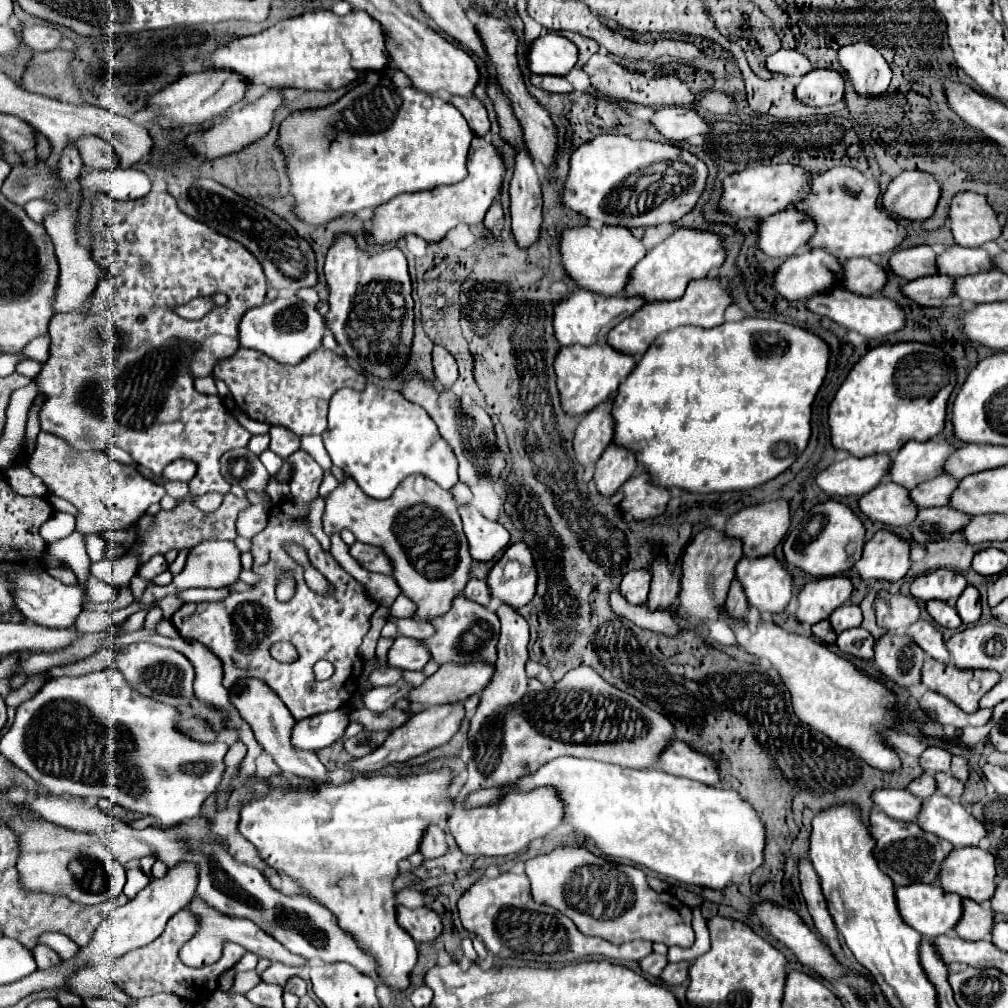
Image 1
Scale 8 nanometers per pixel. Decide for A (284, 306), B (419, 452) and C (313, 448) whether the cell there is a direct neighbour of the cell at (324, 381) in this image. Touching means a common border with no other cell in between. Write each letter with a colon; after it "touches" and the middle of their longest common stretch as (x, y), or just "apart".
A: touches (275, 359)
B: touches (333, 395)
C: touches (310, 434)

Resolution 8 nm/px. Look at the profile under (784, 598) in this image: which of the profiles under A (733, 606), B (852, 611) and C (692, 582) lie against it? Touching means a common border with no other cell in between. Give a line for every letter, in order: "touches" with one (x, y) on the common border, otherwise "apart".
A: touches (744, 591)
B: apart
C: touches (735, 568)

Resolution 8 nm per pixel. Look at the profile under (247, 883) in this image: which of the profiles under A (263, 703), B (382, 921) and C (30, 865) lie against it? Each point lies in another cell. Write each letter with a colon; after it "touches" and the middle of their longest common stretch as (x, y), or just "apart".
A: apart
B: touches (359, 947)
C: touches (72, 829)

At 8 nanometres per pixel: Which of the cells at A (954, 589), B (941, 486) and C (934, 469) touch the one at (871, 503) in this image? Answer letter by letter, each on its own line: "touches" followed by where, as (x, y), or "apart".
A: apart
B: touches (913, 501)
C: touches (898, 483)

